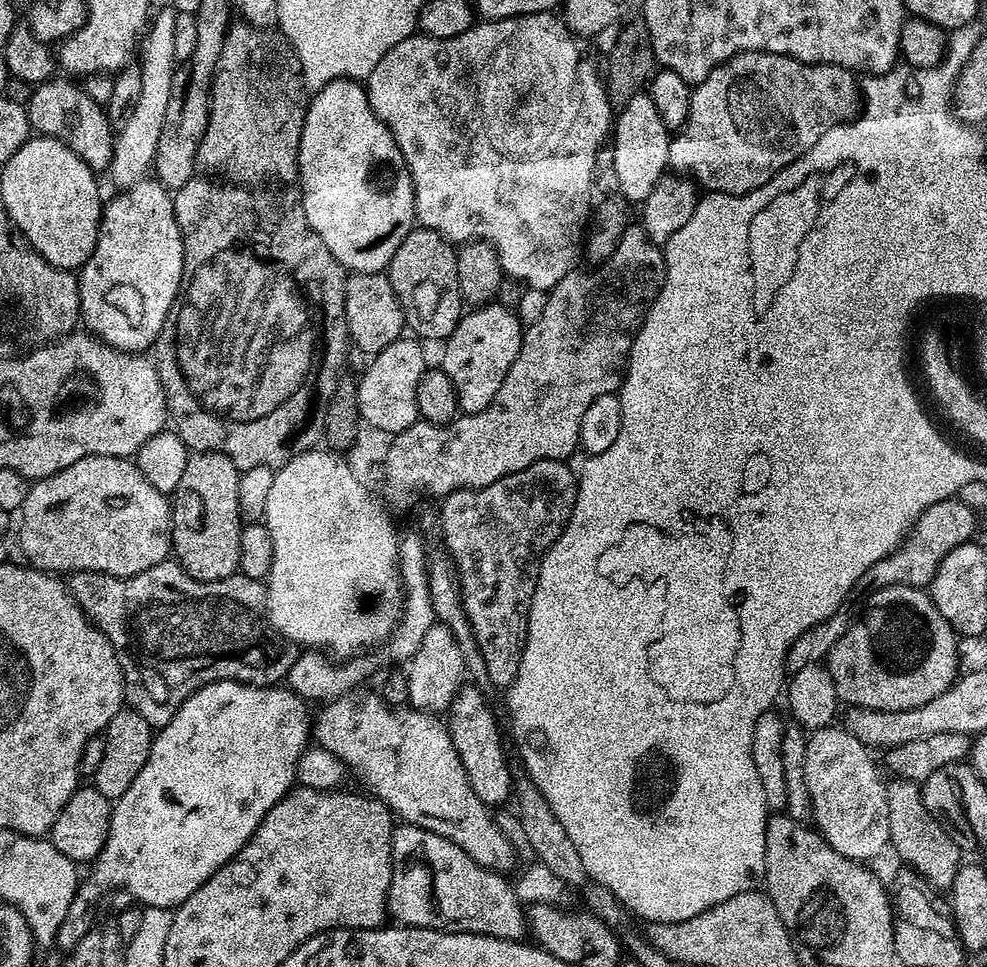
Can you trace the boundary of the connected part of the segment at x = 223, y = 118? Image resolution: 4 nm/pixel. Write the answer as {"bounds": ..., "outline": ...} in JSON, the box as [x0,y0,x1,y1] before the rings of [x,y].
{"bounds":[196,22,310,186],"outline":[[[233,22],[228,25],[228,33],[226,34],[226,42],[222,48],[222,58],[218,60],[218,66],[214,70],[214,78],[212,79],[212,101],[210,102],[210,118],[208,119],[208,125],[206,126],[206,134],[202,134],[202,142],[198,146],[198,154],[196,155],[196,167],[197,169],[204,170],[206,168],[208,171],[214,174],[220,174],[225,181],[239,184],[242,186],[256,186],[258,182],[290,182],[292,183],[299,177],[299,168],[298,168],[298,150],[300,149],[300,143],[302,142],[302,128],[306,122],[306,114],[308,113],[308,101],[310,99],[310,89],[307,84],[304,82],[304,71],[300,65],[300,59],[296,51],[292,49],[291,44],[284,39],[283,35],[277,34],[272,30],[265,30],[263,28],[258,28],[252,24],[245,22]]]}

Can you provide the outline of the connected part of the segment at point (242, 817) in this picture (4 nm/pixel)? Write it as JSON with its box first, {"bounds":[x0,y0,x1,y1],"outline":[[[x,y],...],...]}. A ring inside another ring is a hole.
{"bounds":[55,680,310,950],"outline":[[[216,680],[204,688],[196,689],[190,698],[186,698],[186,702],[182,702],[182,706],[176,711],[171,722],[155,733],[150,758],[146,762],[146,766],[142,766],[138,778],[134,778],[130,790],[126,790],[126,794],[122,794],[122,798],[118,798],[113,803],[110,834],[106,838],[106,846],[102,846],[100,855],[91,865],[91,868],[93,867],[92,873],[81,879],[80,887],[74,894],[74,902],[70,902],[70,910],[66,910],[66,918],[62,918],[62,926],[58,930],[55,943],[61,944],[64,950],[71,950],[82,935],[80,923],[91,914],[92,907],[107,892],[107,896],[117,890],[128,892],[133,901],[145,900],[143,903],[148,906],[178,906],[182,902],[186,902],[186,898],[190,898],[190,894],[194,894],[194,890],[203,886],[223,864],[234,859],[238,850],[242,850],[242,846],[246,846],[246,842],[254,834],[254,830],[258,830],[264,815],[287,792],[291,792],[296,784],[296,764],[300,761],[300,756],[304,753],[305,748],[309,747],[310,744],[310,712],[308,716],[307,707],[309,708],[309,705],[287,686],[239,684],[237,680]]]}

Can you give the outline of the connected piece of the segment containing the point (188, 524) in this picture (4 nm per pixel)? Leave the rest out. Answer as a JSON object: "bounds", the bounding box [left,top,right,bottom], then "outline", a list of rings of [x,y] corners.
{"bounds":[171,452,242,580],"outline":[[[198,452],[189,455],[186,471],[182,473],[182,482],[178,482],[174,499],[171,501],[172,552],[176,563],[196,580],[221,580],[237,575],[240,567],[238,546],[242,527],[238,506],[240,474],[241,469],[236,468],[234,462],[220,452]]]}

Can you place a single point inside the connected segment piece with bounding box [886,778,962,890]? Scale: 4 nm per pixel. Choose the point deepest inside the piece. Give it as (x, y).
(916, 835)

